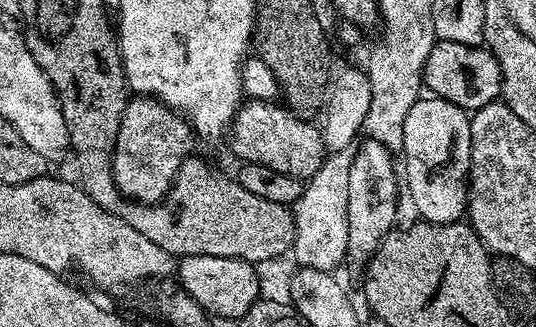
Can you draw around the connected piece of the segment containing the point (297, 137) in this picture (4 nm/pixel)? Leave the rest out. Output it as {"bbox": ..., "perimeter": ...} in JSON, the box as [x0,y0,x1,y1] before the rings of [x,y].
{"bbox":[227,99,327,182],"perimeter":[[[246,99],[233,116],[233,122],[227,129],[228,136],[229,148],[238,156],[238,161],[267,166],[271,170],[279,170],[279,174],[296,176],[302,182],[308,181],[310,176],[317,173],[319,166],[323,166],[327,155],[324,139],[321,137],[321,129],[316,123],[313,125],[313,122],[308,119],[294,116],[288,108],[280,103],[267,100]]]}

